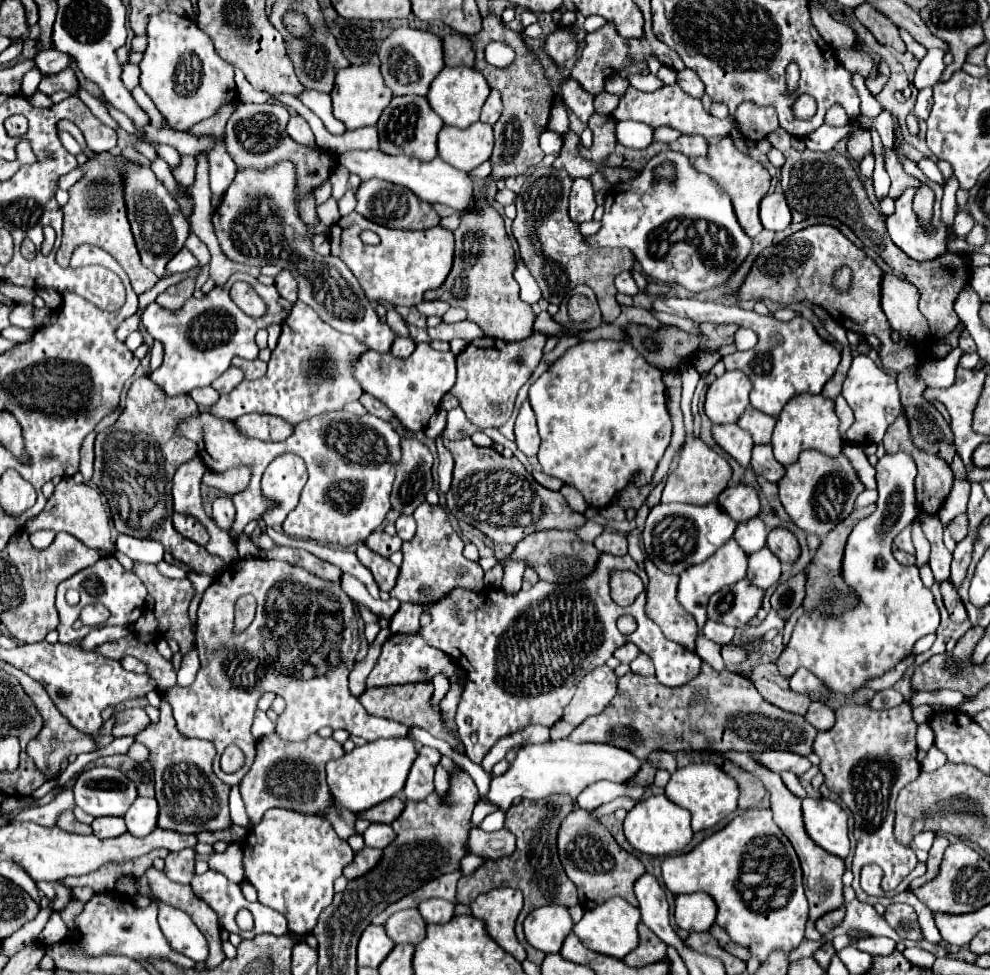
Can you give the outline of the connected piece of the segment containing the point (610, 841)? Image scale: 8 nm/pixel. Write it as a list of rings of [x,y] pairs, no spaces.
[[[576,808],[562,822],[560,832],[558,832],[558,854],[560,854],[562,866],[568,874],[568,878],[578,888],[580,906],[584,910],[596,908],[612,896],[622,896],[632,906],[636,906],[636,896],[634,896],[632,886],[646,872],[644,864],[638,858],[634,858],[632,854],[628,854],[626,850],[622,850],[616,844],[616,840],[612,838],[612,834],[608,832],[608,828],[604,824],[600,824],[598,818],[592,816],[592,812]]]

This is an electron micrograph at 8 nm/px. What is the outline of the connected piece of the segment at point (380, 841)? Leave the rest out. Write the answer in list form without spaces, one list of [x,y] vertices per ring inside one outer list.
[[[370,824],[370,828],[362,836],[364,836],[366,846],[380,848],[380,850],[384,850],[396,838],[390,824]]]

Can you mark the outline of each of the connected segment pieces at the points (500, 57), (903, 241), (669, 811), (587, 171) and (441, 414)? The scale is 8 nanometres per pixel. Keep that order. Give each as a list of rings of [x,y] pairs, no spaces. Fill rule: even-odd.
[[[494,42],[494,44],[490,44],[488,48],[486,48],[486,60],[490,62],[490,64],[494,64],[494,66],[508,66],[510,64],[510,60],[514,60],[514,50],[512,48],[508,48],[506,44],[498,44],[498,42]]]
[[[904,160],[902,162],[904,164],[904,170],[906,170],[906,174],[910,174],[910,176],[914,176],[914,178],[918,178],[918,180],[924,180],[934,192],[936,192],[936,202],[934,202],[934,214],[932,214],[932,220],[930,220],[930,228],[926,228],[924,230],[924,226],[922,226],[922,222],[918,220],[918,216],[916,216],[916,212],[912,210],[912,198],[914,198],[914,190],[912,188],[906,188],[904,192],[902,192],[902,196],[898,196],[896,200],[894,200],[894,206],[896,206],[896,210],[894,210],[894,214],[890,214],[888,218],[886,218],[886,228],[888,228],[888,234],[890,234],[890,238],[892,238],[892,242],[906,254],[906,256],[910,256],[912,260],[918,260],[918,262],[924,262],[924,260],[934,260],[934,258],[938,258],[938,254],[944,254],[944,250],[946,250],[946,230],[944,230],[944,226],[942,226],[942,222],[940,222],[940,200],[942,200],[942,186],[940,184],[936,184],[936,182],[932,182],[932,180],[928,180],[922,172],[920,172],[920,168],[914,164],[914,162],[910,162],[910,160]]]
[[[664,794],[640,800],[624,820],[624,836],[632,848],[650,856],[666,856],[684,850],[692,840],[690,812],[672,804]]]
[[[568,130],[564,134],[564,146],[558,154],[558,158],[554,160],[554,168],[562,168],[570,174],[570,178],[578,178],[578,176],[592,176],[594,172],[598,172],[598,166],[584,160],[580,154],[578,154],[578,144],[580,144],[580,138],[576,136],[576,132]]]
[[[438,410],[438,412],[430,418],[424,434],[426,434],[430,440],[436,440],[436,438],[444,432],[444,428],[446,428],[446,412],[444,412],[444,410]]]

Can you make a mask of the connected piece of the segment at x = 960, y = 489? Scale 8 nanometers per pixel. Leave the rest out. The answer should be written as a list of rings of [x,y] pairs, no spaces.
[[[954,480],[954,488],[952,488],[950,496],[946,498],[942,510],[938,512],[938,518],[942,520],[944,526],[948,526],[954,516],[966,512],[968,496],[970,496],[970,484],[966,480]]]

